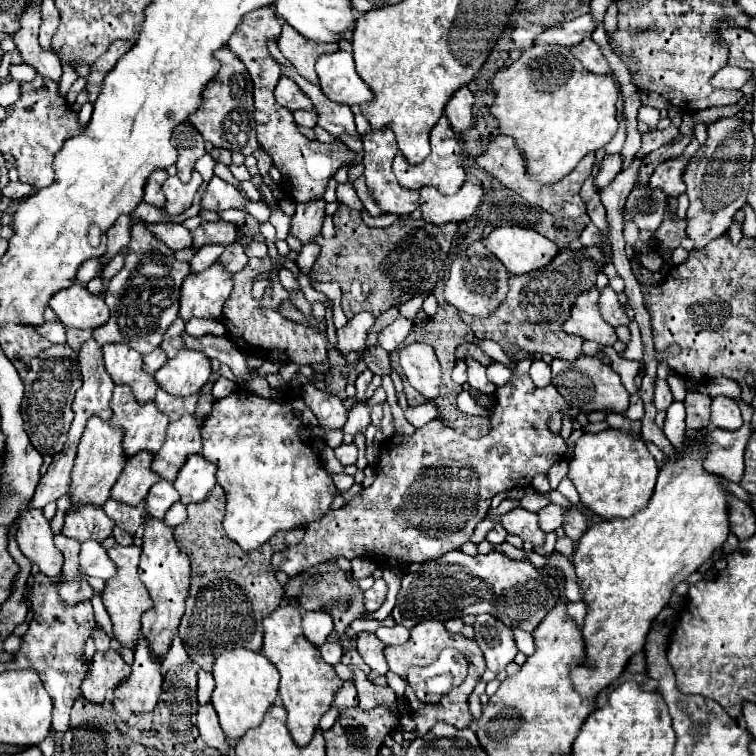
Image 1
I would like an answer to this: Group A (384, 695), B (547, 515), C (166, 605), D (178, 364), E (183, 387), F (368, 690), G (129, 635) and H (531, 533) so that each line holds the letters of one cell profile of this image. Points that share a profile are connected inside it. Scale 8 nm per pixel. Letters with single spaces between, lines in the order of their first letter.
A F
B
C
D E
G
H

